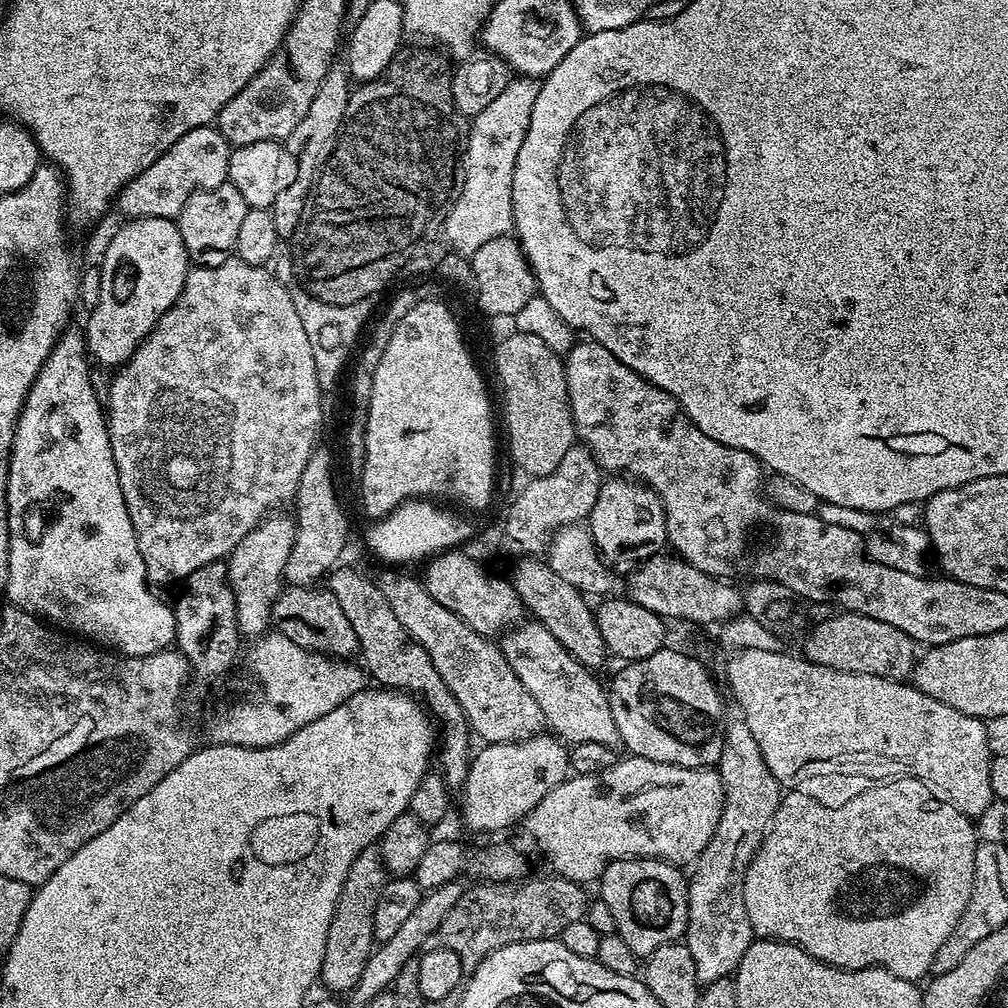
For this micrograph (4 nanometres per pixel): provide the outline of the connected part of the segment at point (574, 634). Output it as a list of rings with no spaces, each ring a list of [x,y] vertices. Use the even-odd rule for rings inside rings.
[[[520,558],[512,568],[510,579],[518,598],[524,603],[525,609],[532,612],[531,619],[535,623],[546,626],[562,646],[580,664],[585,664],[591,670],[599,670],[604,664],[606,649],[602,642],[602,634],[598,634],[596,625],[596,613],[590,607],[585,593],[574,590],[570,582],[565,582],[563,578],[558,578],[554,570],[543,559],[540,558]]]

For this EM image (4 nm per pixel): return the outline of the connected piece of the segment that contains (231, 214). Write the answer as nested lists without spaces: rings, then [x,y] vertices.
[[[229,183],[213,188],[199,188],[197,192],[190,194],[178,217],[178,227],[189,261],[193,265],[209,268],[233,259],[238,230],[242,217],[248,210],[246,198],[242,198],[242,194],[238,194],[238,190],[234,190],[234,186]]]

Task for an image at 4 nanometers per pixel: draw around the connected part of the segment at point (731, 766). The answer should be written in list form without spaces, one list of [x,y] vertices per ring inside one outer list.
[[[742,718],[735,719],[724,725],[718,765],[724,791],[722,818],[714,838],[710,838],[706,850],[691,865],[688,876],[688,929],[682,940],[694,957],[694,970],[701,985],[732,976],[738,962],[742,962],[742,954],[752,944],[754,933],[750,918],[746,918],[744,875],[764,841],[782,795],[782,786],[770,774],[758,742],[750,734],[750,726]]]

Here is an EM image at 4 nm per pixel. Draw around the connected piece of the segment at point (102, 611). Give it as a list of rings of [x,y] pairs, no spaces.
[[[61,331],[51,354],[34,378],[30,390],[24,399],[20,417],[12,439],[12,453],[8,459],[8,485],[6,486],[6,506],[8,507],[8,601],[13,608],[26,610],[32,616],[43,618],[49,625],[67,630],[85,641],[108,650],[115,650],[121,656],[145,656],[171,648],[176,642],[176,613],[168,608],[151,592],[146,566],[138,550],[134,534],[134,522],[126,510],[126,498],[122,498],[122,486],[118,482],[118,466],[114,466],[114,450],[110,446],[108,422],[102,400],[96,397],[92,389],[92,376],[88,373],[89,357],[86,355],[86,336],[83,331]]]

